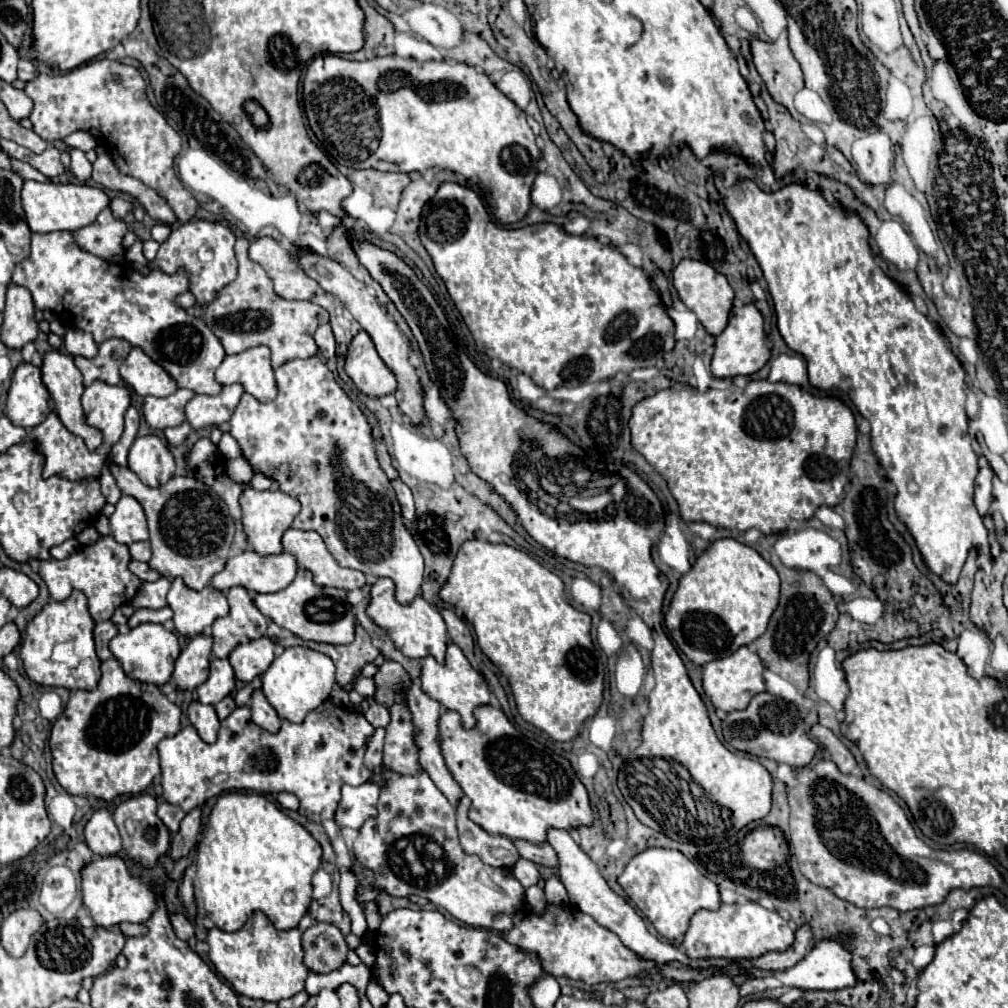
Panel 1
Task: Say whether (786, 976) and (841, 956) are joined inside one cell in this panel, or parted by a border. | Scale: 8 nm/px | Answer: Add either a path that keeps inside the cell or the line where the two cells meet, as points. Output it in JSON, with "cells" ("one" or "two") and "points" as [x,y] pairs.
{"cells":"one","points":[[813,967]]}

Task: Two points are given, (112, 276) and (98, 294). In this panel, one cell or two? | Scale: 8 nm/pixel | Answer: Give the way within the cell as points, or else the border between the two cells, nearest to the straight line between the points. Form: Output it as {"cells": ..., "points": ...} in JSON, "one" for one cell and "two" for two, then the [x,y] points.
{"cells":"one","points":[[102,284]]}

